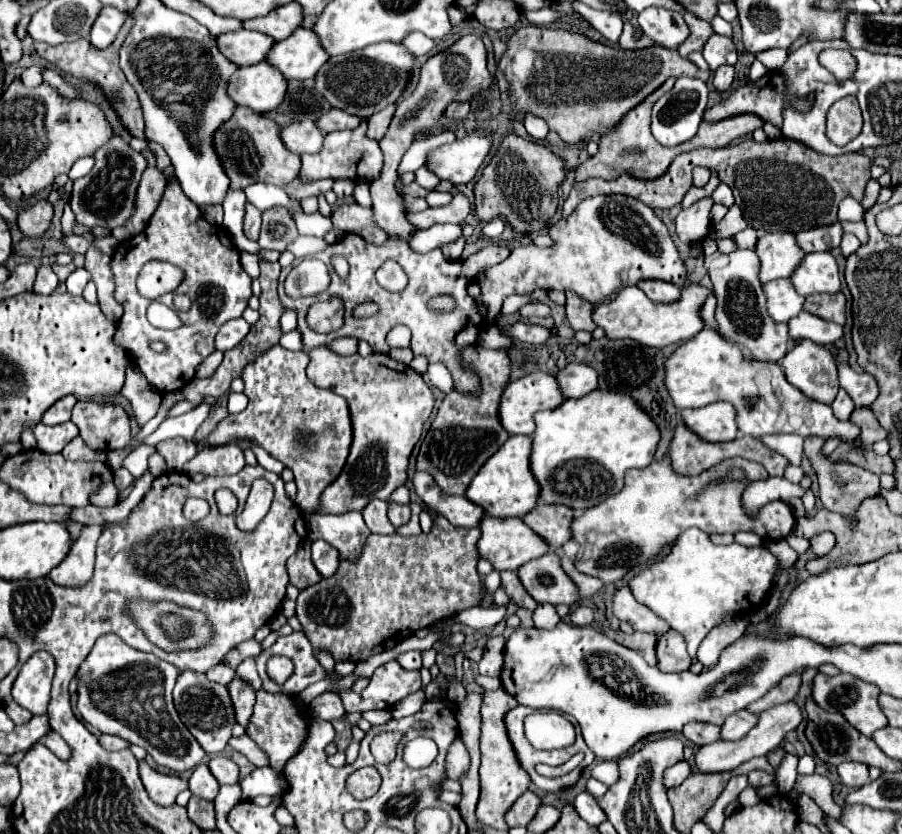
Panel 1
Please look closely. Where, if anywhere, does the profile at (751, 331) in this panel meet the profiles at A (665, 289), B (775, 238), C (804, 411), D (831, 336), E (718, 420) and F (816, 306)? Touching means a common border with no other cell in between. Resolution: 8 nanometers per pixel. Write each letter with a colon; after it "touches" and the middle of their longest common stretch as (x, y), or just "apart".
A: apart
B: touches (760, 267)
C: touches (743, 348)
D: touches (788, 332)
E: apart
F: apart

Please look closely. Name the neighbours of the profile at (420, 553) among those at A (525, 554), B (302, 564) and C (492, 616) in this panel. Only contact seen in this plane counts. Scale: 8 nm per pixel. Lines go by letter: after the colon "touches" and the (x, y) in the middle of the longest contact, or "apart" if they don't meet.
A: touches (477, 543)
B: touches (311, 585)
C: touches (466, 609)

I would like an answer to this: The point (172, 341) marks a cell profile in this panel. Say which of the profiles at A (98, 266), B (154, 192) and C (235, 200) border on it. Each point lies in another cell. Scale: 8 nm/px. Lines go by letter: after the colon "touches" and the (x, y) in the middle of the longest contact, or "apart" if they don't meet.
A: touches (113, 290)
B: touches (150, 216)
C: touches (230, 237)

